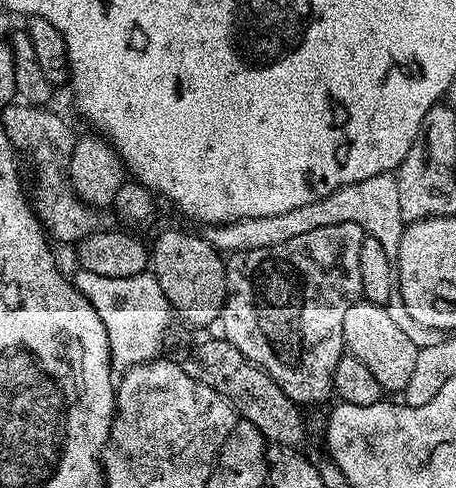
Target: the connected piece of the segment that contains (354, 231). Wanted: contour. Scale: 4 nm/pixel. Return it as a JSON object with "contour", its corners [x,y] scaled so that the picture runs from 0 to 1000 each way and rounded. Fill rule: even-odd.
{"contour":[[[737,455],[737,463],[702,463],[702,471],[675,471],[675,480],[656,480],[649,488],[632,488],[632,496],[614,496],[614,504],[579,504],[561,512],[511,518],[496,533],[496,617],[487,629],[482,666],[487,664],[485,686],[535,734],[544,734],[559,750],[575,754],[594,775],[640,816],[656,832],[671,828],[697,828],[704,820],[726,818],[732,799],[732,768],[737,766],[737,742],[754,725],[754,643],[763,643],[763,627],[772,627],[794,607],[789,586],[789,504],[798,477],[781,455]]]}

